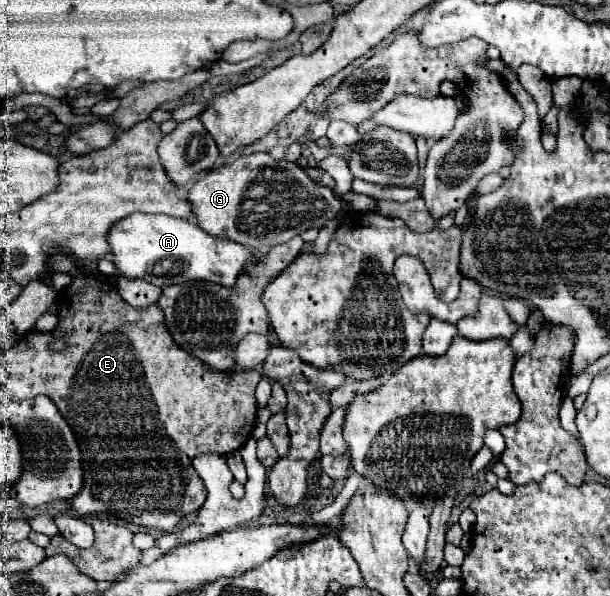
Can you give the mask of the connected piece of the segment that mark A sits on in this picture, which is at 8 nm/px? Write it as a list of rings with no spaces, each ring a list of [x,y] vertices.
[[[130,214],[118,220],[108,232],[108,244],[110,244],[110,260],[114,262],[120,276],[128,280],[146,280],[160,288],[170,284],[182,284],[188,280],[208,280],[222,286],[234,286],[246,260],[256,258],[242,244],[214,238],[206,234],[204,230],[200,230],[200,226],[192,220],[182,220],[182,218],[166,216],[166,214]]]

